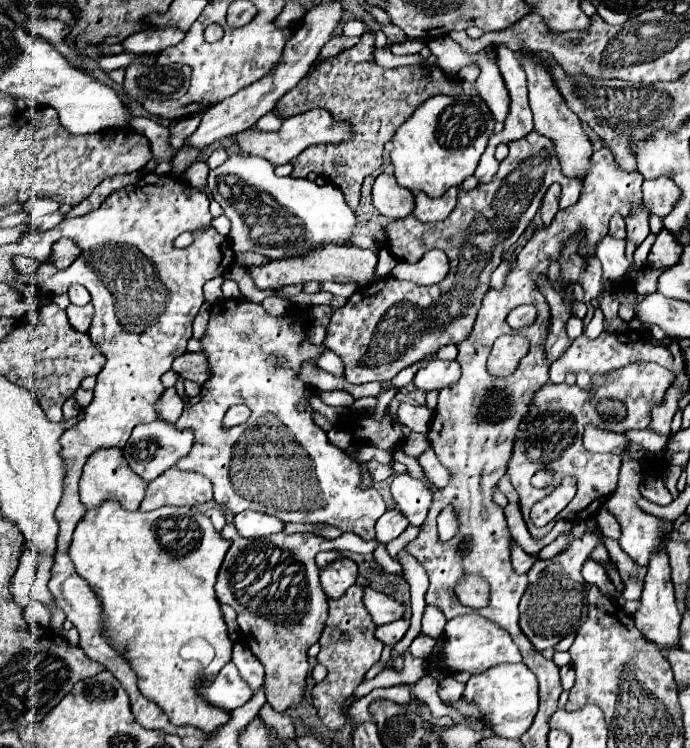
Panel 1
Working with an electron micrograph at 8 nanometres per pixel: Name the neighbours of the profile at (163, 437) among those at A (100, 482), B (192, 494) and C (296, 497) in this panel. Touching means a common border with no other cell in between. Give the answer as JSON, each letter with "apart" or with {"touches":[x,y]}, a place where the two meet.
{"A":{"touches":[131,469]},"B":{"touches":[161,474]},"C":{"touches":[192,444]}}

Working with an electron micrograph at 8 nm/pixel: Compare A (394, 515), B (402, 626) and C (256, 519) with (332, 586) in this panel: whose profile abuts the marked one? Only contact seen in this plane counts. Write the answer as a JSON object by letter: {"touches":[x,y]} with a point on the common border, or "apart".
{"A":"apart","B":"apart","C":"apart"}

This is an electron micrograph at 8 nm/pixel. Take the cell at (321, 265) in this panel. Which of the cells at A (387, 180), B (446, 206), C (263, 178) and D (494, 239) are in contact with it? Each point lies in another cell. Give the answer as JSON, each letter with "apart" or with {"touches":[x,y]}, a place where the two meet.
{"A":"apart","B":"apart","C":{"touches":[310,251]},"D":{"touches":[367,283]}}

